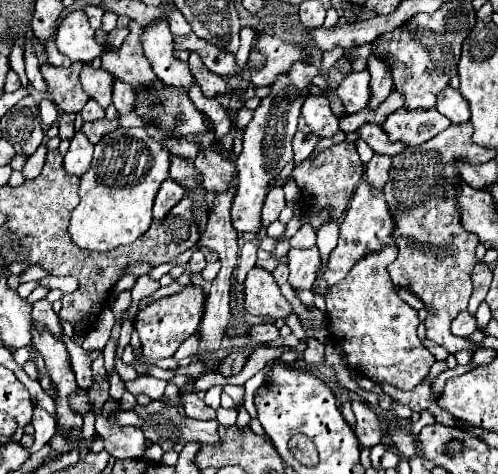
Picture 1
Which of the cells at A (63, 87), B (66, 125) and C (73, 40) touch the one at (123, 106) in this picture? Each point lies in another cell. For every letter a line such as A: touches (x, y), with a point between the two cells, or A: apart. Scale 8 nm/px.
A: apart
B: apart
C: apart

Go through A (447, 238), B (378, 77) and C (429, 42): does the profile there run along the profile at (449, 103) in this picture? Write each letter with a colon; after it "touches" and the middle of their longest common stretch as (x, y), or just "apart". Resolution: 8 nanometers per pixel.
A: touches (460, 123)
B: apart
C: touches (438, 94)

